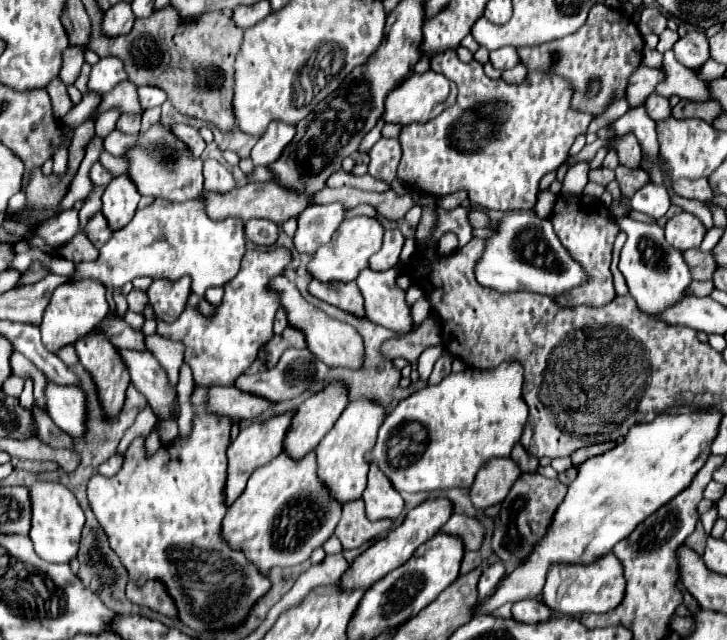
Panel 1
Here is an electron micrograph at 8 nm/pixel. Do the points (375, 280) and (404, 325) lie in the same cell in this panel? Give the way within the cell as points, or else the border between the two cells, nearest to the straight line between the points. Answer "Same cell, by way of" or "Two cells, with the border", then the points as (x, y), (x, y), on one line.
Same cell, by way of (397, 322)

